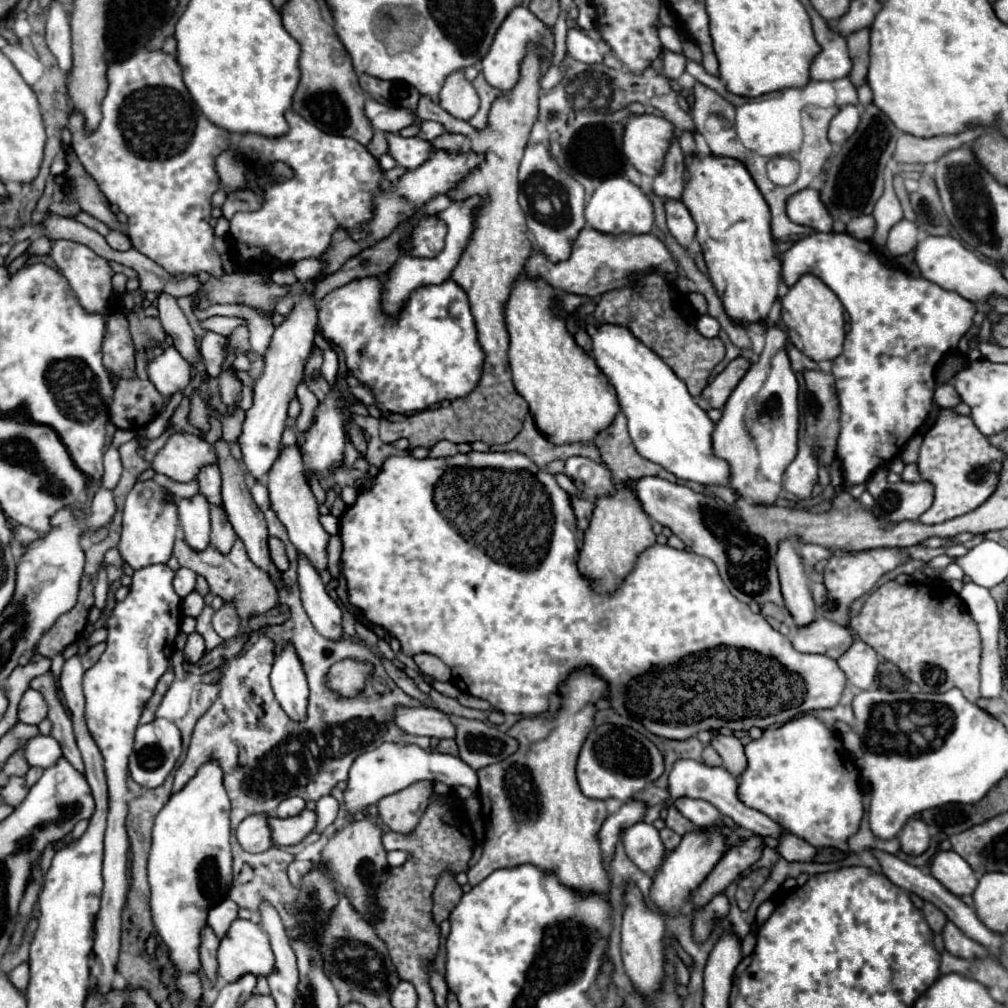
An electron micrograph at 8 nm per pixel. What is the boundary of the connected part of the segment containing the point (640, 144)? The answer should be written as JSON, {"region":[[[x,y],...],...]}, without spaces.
{"region":[[[631,114],[623,132],[623,154],[641,174],[657,176],[663,166],[663,154],[669,148],[669,138],[673,138],[673,124],[665,118],[653,114]]]}

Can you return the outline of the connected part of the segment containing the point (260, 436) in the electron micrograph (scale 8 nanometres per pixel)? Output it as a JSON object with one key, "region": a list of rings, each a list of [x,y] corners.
{"region":[[[301,294],[295,308],[287,314],[285,322],[275,328],[275,334],[271,338],[265,370],[253,386],[253,406],[245,412],[243,428],[237,438],[241,446],[241,454],[243,454],[241,462],[253,480],[261,480],[261,476],[265,476],[271,470],[279,454],[281,434],[287,424],[287,406],[295,396],[295,388],[303,380],[305,362],[313,348],[315,324],[317,324],[317,304],[313,302],[309,294]]]}

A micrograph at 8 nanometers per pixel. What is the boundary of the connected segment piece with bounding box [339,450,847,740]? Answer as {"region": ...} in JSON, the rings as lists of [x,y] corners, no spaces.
{"region":[[[473,450],[469,454],[455,454],[447,458],[413,458],[411,454],[389,456],[379,468],[375,484],[371,488],[359,490],[355,504],[349,506],[339,518],[339,536],[343,542],[341,572],[347,580],[349,604],[357,608],[369,624],[379,626],[391,638],[397,638],[401,650],[407,656],[415,656],[419,652],[437,656],[451,668],[453,684],[461,692],[467,690],[471,696],[487,700],[495,710],[505,714],[537,716],[545,712],[549,694],[557,692],[567,674],[577,666],[591,666],[601,678],[609,682],[611,706],[617,714],[627,714],[635,718],[657,736],[685,740],[695,736],[699,730],[719,730],[721,726],[727,726],[731,730],[749,730],[751,726],[767,728],[773,724],[785,724],[797,714],[833,708],[841,700],[843,688],[847,684],[845,672],[837,666],[833,658],[823,654],[801,654],[793,650],[791,642],[783,634],[773,630],[761,614],[753,614],[747,604],[729,594],[715,562],[711,562],[709,558],[701,558],[693,552],[653,544],[639,556],[635,570],[625,578],[625,582],[615,590],[613,596],[601,596],[593,592],[589,580],[585,580],[577,570],[577,558],[583,546],[583,530],[577,526],[569,494],[559,488],[553,474],[537,468],[521,452]]]}

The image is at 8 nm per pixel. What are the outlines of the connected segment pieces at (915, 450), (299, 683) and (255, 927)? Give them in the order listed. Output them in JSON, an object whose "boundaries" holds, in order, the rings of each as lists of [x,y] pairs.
{"boundaries":[[[[915,434],[901,450],[901,458],[905,464],[909,462],[917,462],[917,454],[919,454],[919,448],[921,448],[921,442],[923,442],[923,436],[921,434]]],[[[285,644],[281,654],[273,662],[271,686],[275,698],[293,720],[305,718],[307,696],[309,696],[307,678],[303,672],[303,664],[291,644]]],[[[237,918],[231,922],[227,934],[221,938],[219,942],[219,950],[217,950],[217,974],[225,980],[225,982],[235,982],[237,978],[241,978],[241,974],[255,974],[255,976],[267,976],[273,970],[273,952],[269,946],[269,938],[265,934],[265,930],[261,930],[259,924],[253,924],[251,920],[243,920]]]]}

